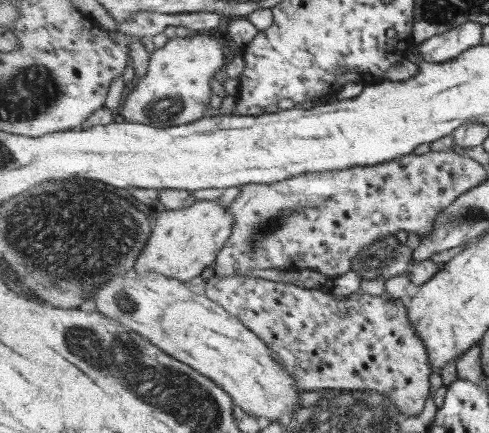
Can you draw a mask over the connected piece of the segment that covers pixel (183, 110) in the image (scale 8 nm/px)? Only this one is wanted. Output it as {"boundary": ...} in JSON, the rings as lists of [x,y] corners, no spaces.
{"boundary":[[[200,32],[193,37],[173,36],[164,47],[150,54],[147,77],[139,80],[121,104],[118,116],[125,122],[169,128],[200,121],[216,103],[211,82],[221,71],[225,71],[229,54],[221,40]]]}

